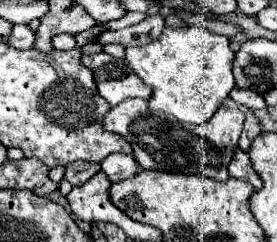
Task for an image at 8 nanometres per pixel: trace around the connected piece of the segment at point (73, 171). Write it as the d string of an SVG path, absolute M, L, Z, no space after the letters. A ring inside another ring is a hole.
M75 160L71 164L67 164L65 170L65 178L73 184L79 186L81 182L87 182L93 174L97 174L101 170L99 162L85 162L85 160Z

